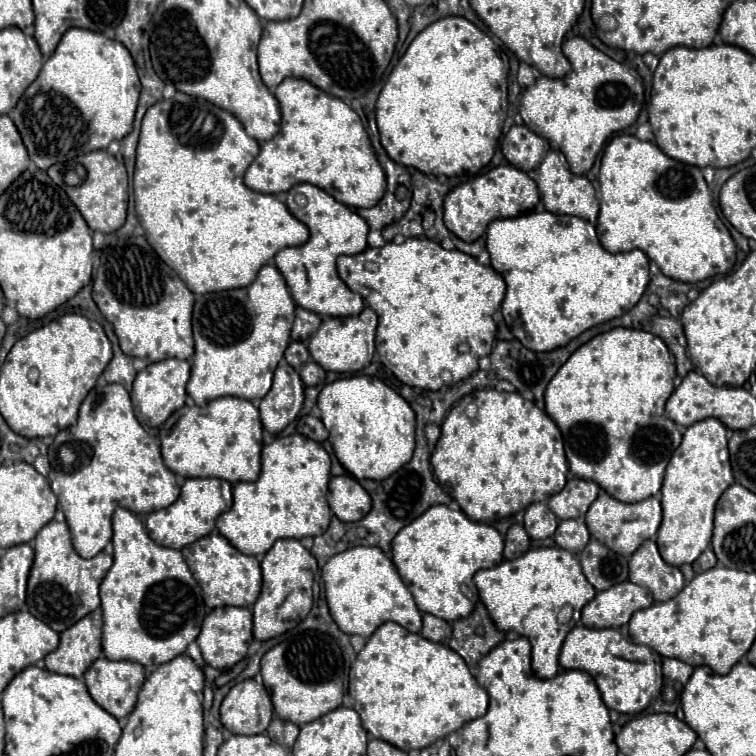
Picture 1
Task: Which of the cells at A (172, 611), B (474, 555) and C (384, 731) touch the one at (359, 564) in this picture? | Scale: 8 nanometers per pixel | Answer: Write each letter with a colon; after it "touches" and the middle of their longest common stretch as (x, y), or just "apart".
A: apart
B: touches (405, 584)
C: touches (395, 623)

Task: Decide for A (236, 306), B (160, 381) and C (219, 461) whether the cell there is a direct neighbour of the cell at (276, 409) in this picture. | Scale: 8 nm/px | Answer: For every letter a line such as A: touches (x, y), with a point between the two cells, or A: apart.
A: touches (272, 380)
B: apart
C: touches (259, 417)

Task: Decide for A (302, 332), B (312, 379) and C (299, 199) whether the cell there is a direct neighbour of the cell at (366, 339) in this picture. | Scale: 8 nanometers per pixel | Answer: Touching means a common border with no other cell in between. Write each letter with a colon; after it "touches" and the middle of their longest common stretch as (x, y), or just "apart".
A: touches (314, 331)
B: touches (319, 365)
C: touches (346, 315)

